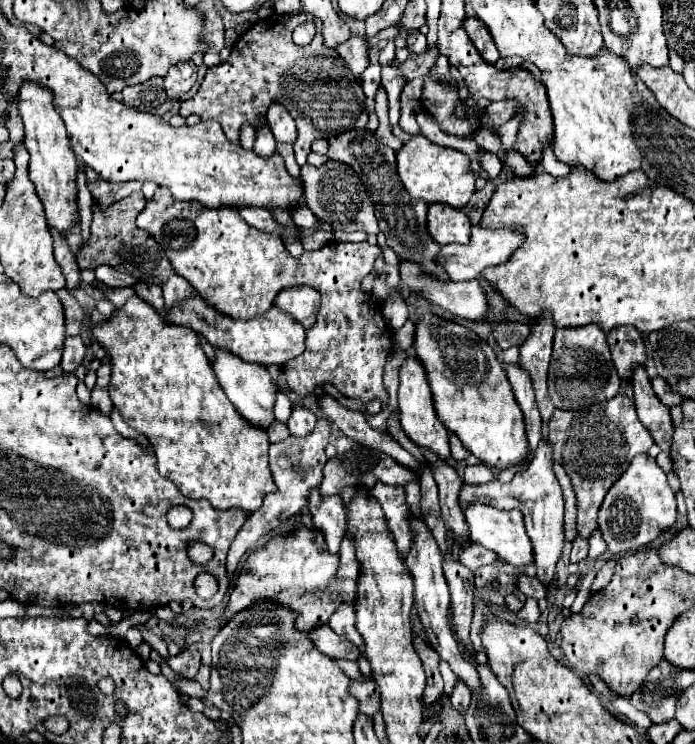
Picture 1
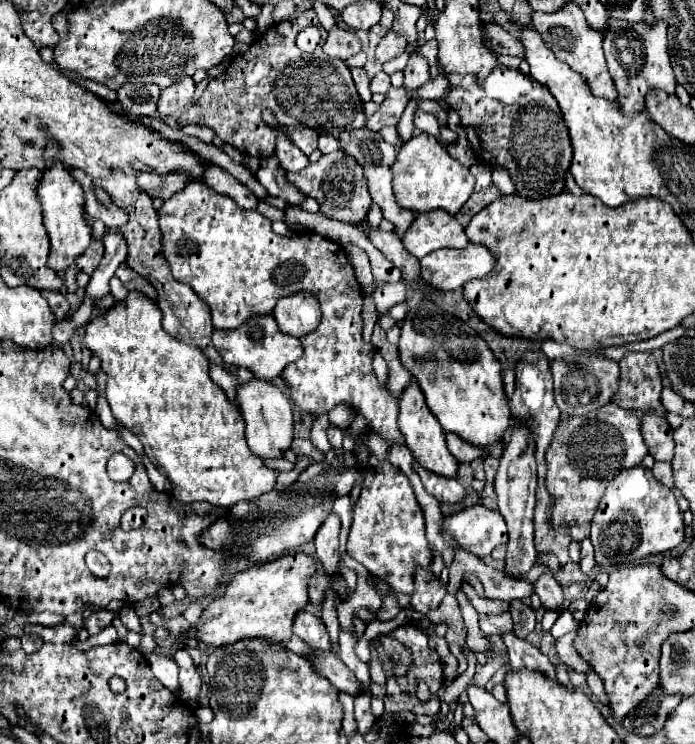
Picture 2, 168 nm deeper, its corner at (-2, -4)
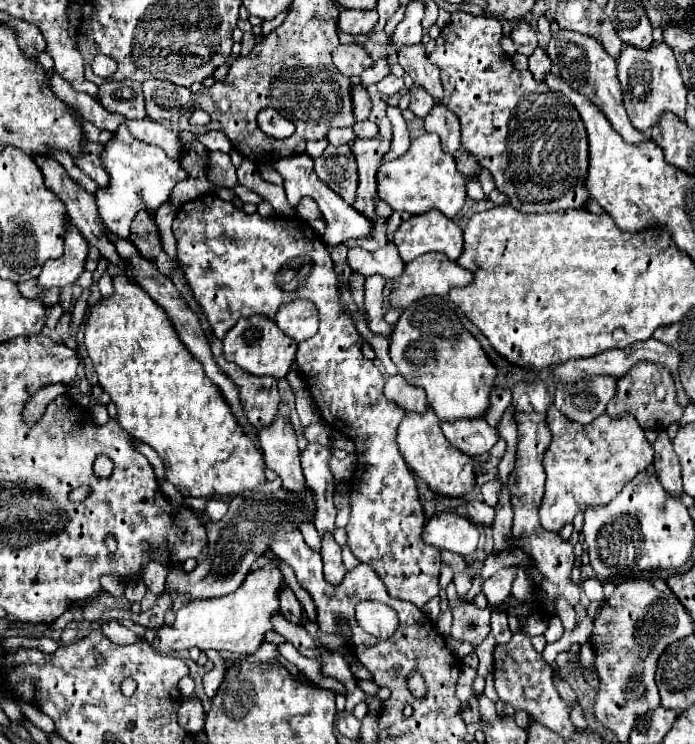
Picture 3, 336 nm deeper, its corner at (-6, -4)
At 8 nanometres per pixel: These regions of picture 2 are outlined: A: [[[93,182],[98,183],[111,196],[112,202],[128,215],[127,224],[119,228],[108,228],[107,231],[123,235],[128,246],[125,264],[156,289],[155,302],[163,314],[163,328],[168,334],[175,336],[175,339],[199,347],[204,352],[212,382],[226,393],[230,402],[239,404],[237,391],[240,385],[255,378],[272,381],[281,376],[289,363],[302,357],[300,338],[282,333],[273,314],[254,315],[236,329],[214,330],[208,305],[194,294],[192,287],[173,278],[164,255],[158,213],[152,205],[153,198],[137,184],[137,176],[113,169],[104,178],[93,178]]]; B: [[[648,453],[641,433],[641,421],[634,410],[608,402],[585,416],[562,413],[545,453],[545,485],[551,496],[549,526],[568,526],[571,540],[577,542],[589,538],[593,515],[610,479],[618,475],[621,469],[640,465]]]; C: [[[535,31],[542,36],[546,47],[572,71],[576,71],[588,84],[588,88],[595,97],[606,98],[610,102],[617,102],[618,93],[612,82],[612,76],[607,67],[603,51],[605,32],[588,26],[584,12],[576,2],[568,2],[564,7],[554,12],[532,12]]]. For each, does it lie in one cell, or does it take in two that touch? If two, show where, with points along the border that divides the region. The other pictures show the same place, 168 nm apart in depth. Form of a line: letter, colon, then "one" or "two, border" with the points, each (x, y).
A: two, border (213, 329), (210, 336), (211, 343), (220, 357), (229, 364), (246, 368), (255, 377)
B: one
C: one

